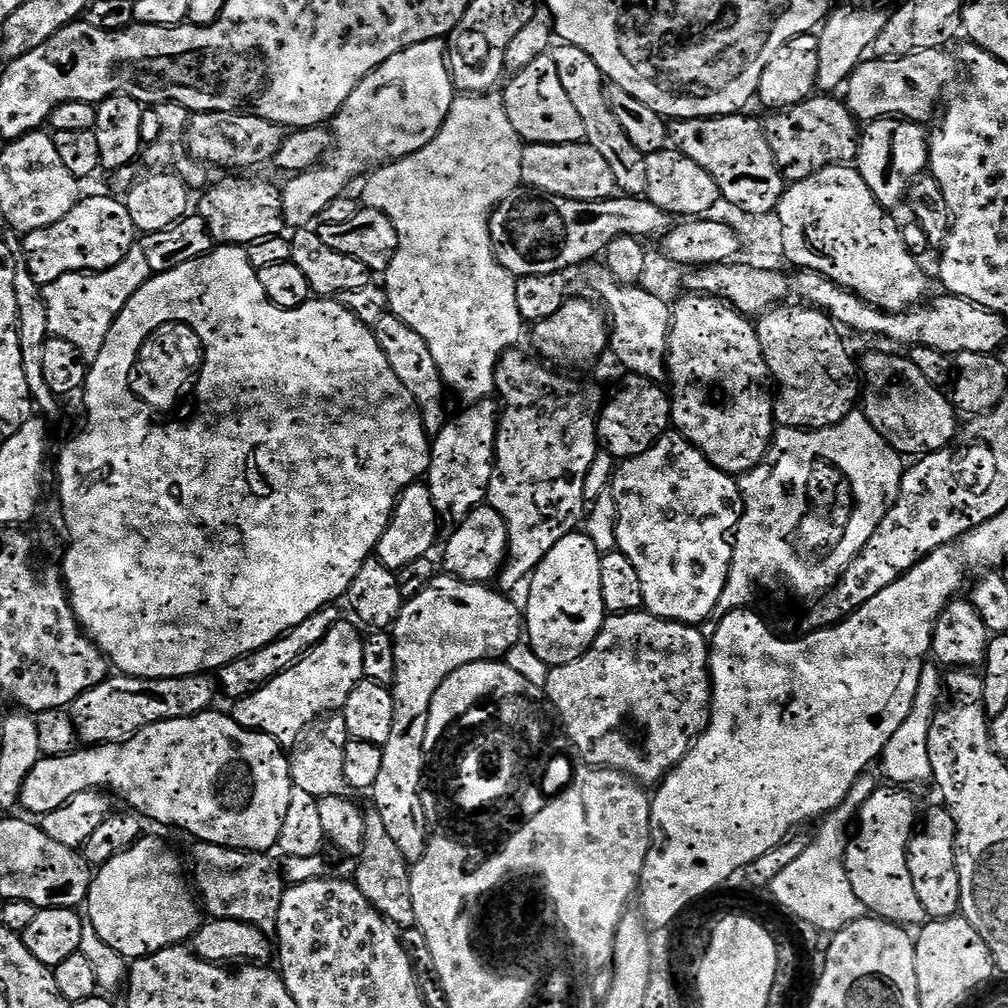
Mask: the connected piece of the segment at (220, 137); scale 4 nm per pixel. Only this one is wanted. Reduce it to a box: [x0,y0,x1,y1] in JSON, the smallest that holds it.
[185,112,286,168]

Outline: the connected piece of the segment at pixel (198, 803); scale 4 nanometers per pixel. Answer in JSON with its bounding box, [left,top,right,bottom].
[19,711,294,853]

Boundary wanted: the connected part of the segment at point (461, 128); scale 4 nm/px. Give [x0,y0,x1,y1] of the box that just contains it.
[359,90,526,405]

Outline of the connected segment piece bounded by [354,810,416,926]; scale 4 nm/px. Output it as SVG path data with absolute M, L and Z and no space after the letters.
M372 810L367 813L364 850L358 857L358 863L360 865L356 868L354 883L366 894L371 904L389 922L395 922L397 925L415 925L414 894L410 892L412 881L410 862L404 857L402 850L398 850L394 838L390 838L390 830L386 830L386 822L382 822L382 814L378 811Z

